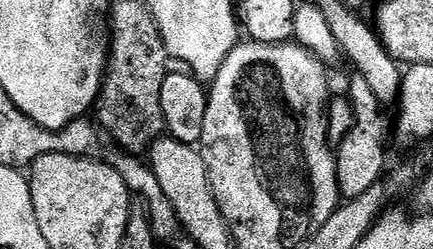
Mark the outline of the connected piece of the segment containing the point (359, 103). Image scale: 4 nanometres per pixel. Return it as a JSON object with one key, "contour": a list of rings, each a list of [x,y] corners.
{"contour":[[[354,74],[352,78],[347,98],[353,107],[353,128],[351,133],[347,133],[344,141],[335,147],[337,184],[341,190],[342,200],[363,197],[363,193],[367,193],[371,185],[382,182],[387,171],[385,142],[389,139],[389,131],[391,135],[390,120],[389,123],[385,120],[386,108],[379,101],[379,97],[371,93],[371,85],[367,85],[367,81],[363,81],[363,77],[359,74]]]}

